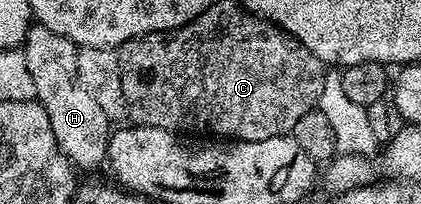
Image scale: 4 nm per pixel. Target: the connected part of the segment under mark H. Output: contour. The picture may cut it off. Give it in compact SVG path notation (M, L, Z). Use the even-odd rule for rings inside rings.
M35 23L26 36L24 55L28 71L35 83L35 97L39 104L46 107L52 122L52 134L62 147L62 153L70 159L75 169L98 168L107 163L112 135L112 121L92 98L90 91L80 82L78 73L78 50L68 38L52 34L40 23Z

